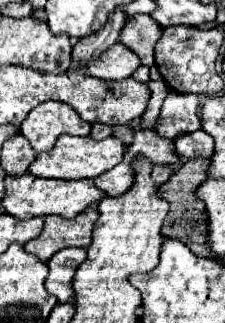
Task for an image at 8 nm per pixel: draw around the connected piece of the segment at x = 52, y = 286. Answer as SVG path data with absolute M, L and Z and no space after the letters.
M68 247L64 251L58 251L50 261L50 273L46 279L46 289L58 297L60 303L68 303L74 297L72 289L72 277L80 263L86 259L86 249Z

